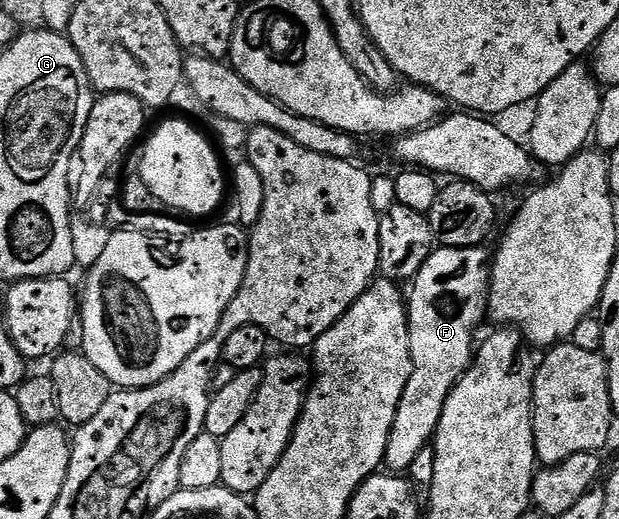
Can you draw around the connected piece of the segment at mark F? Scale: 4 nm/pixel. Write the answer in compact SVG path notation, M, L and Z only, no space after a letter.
M439 246L424 261L422 268L414 274L408 287L406 320L408 321L408 341L410 342L410 360L412 373L408 377L408 385L404 385L404 393L400 397L400 405L396 409L396 421L392 421L392 433L388 433L388 449L384 467L390 473L406 473L412 461L420 451L431 446L436 429L440 425L440 413L444 413L444 401L452 393L452 389L462 380L462 374L470 367L472 352L476 347L474 330L478 322L484 319L486 297L490 293L491 252L485 246L479 247L444 247Z

